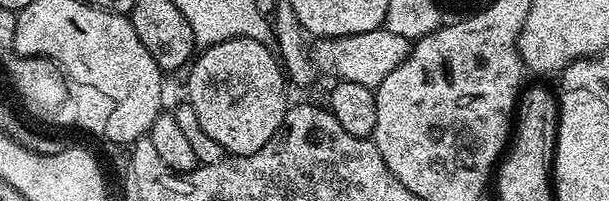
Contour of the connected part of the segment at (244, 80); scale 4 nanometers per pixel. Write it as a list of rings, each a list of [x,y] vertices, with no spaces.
[[[232,38],[203,47],[189,65],[188,103],[196,110],[204,134],[209,134],[231,156],[247,156],[282,128],[286,117],[287,77],[279,57],[252,38]]]

